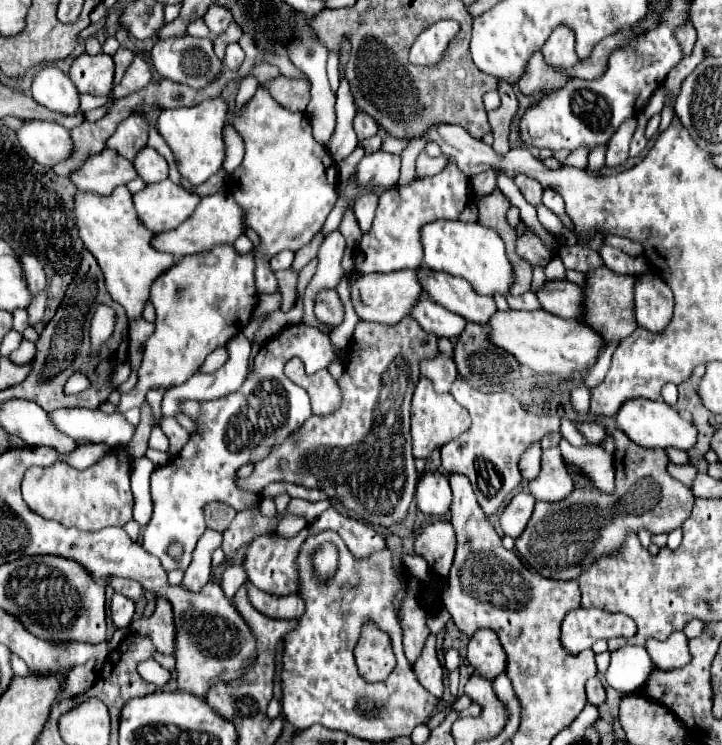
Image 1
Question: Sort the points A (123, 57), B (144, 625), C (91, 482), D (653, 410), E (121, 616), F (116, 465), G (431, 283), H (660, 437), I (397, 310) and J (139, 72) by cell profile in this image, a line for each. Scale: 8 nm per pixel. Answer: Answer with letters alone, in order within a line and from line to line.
A
B
C F
D H
E
G
I
J

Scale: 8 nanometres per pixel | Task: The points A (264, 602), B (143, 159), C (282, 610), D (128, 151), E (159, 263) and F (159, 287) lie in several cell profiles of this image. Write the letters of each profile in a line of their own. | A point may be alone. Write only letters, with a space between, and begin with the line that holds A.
A C
B
D
E
F

